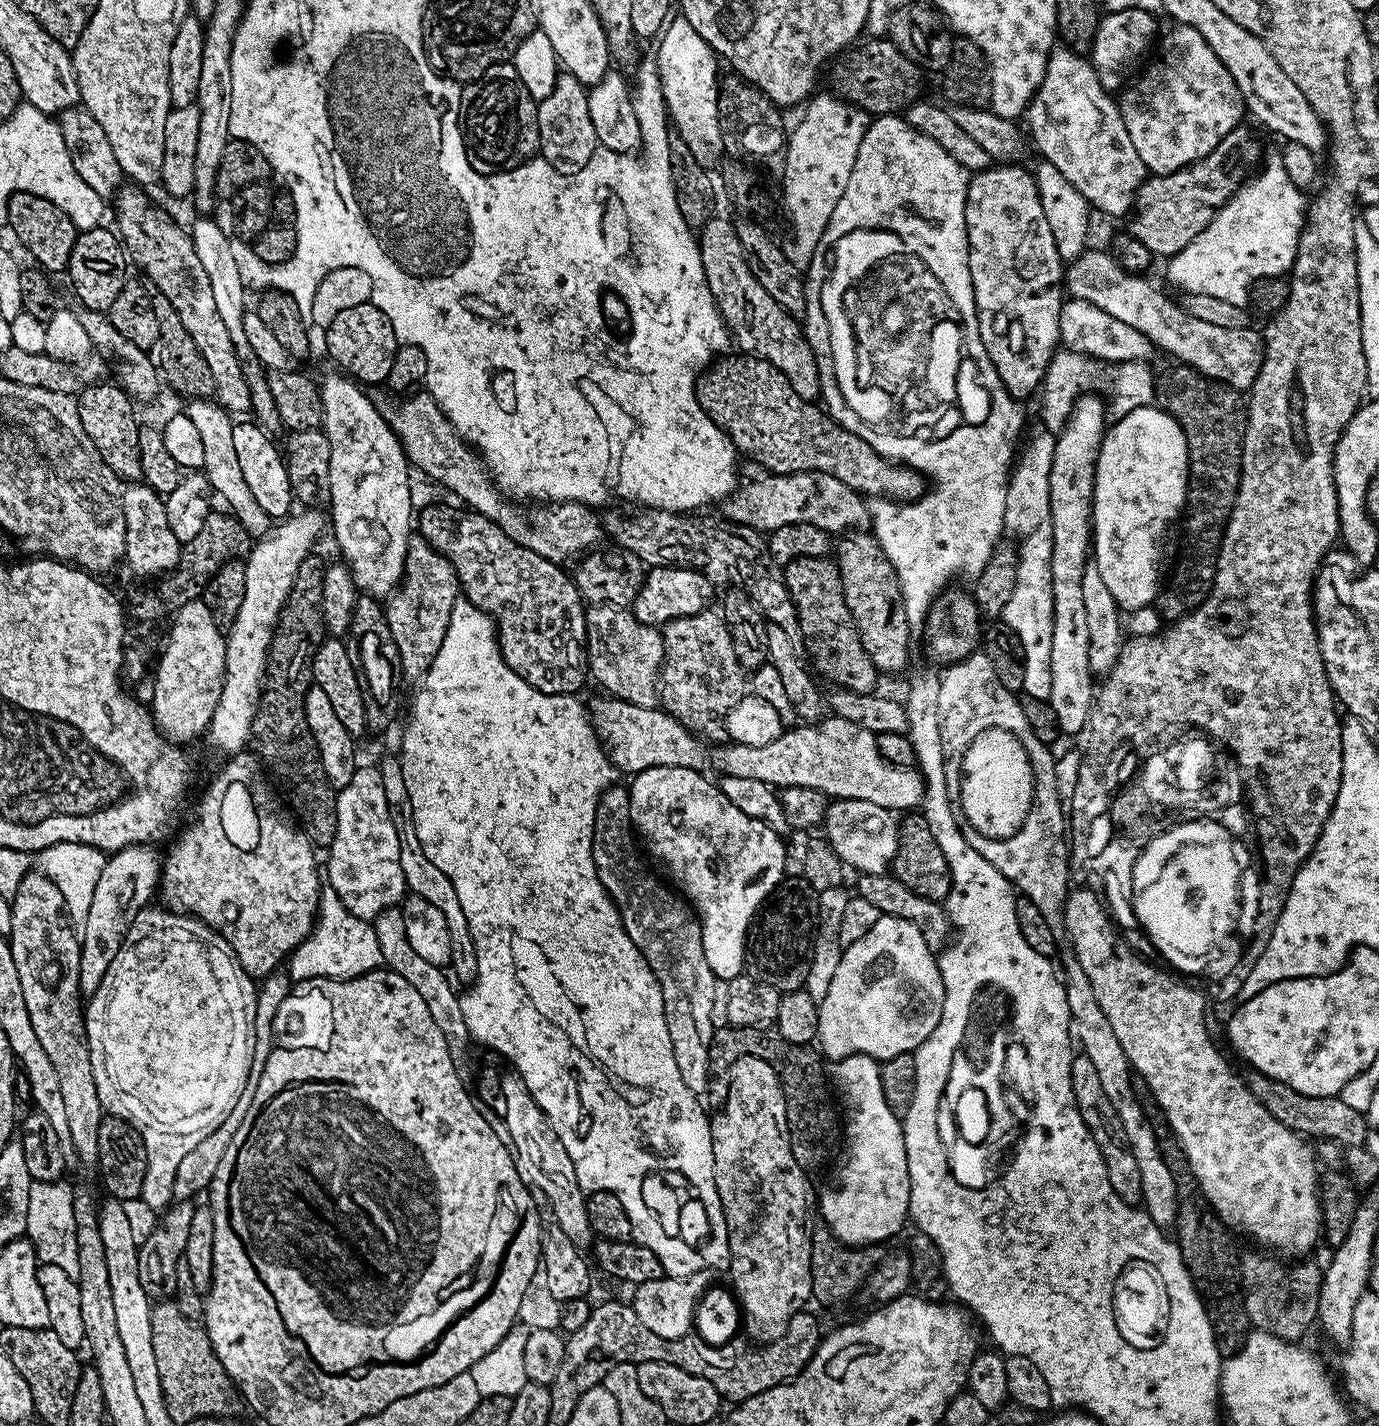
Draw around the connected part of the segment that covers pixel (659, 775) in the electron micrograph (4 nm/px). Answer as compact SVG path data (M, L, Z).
M654 766L631 777L628 797L632 826L643 847L652 851L698 913L710 970L717 980L729 981L745 971L744 939L752 917L785 879L784 844L781 833L742 814L708 779L689 768Z

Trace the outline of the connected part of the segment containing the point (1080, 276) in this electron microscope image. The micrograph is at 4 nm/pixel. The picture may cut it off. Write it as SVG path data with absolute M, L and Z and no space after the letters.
M1085 250L1066 268L1066 288L1077 300L1085 300L1134 326L1144 333L1157 349L1165 348L1181 365L1195 368L1204 376L1237 390L1251 389L1264 361L1264 338L1252 326L1227 328L1202 322L1183 307L1179 308L1160 288L1155 288L1143 275L1122 267L1111 251Z

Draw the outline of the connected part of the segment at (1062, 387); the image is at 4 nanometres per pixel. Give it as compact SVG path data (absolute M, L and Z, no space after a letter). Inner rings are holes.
M1060 350L1052 357L1052 364L1048 367L1047 383L1052 383L1052 392L1045 402L1044 408L1052 416L1067 417L1074 407L1074 401L1081 394L1088 394L1099 382L1108 391L1107 399L1110 401L1110 412L1113 417L1119 418L1130 414L1135 408L1147 408L1153 403L1153 383L1154 372L1148 369L1149 365L1144 362L1120 362L1109 372L1104 372L1100 376L1101 365L1093 357L1085 356L1083 352L1075 350Z

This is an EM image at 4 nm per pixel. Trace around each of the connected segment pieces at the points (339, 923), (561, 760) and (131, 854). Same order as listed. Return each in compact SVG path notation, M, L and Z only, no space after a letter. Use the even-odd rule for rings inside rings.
M328 886L320 893L320 906L312 933L292 951L286 968L296 982L309 978L348 980L362 973L375 972L383 964L375 927L369 921L355 917L339 900L335 890ZM355 958L358 964L341 964L342 960L352 962Z
M460 598L456 602L442 646L415 691L417 692L412 696L412 713L408 716L404 737L400 740L398 757L410 805L413 806L413 826L416 828L418 842L427 858L454 884L477 954L477 980L465 991L468 993L460 996L462 1018L466 1018L469 1037L477 1045L485 1044L486 1047L501 1052L513 1064L510 1064L511 1067L526 1084L534 1102L543 1110L546 1109L548 1119L556 1122L561 1116L568 1120L568 1124L559 1125L558 1131L573 1159L581 1190L585 1194L613 1192L622 1206L626 1206L626 1214L630 1214L632 1240L654 1250L669 1277L687 1278L698 1271L714 1270L723 1264L725 1267L730 1260L728 1231L714 1178L710 1116L704 1113L703 1106L696 1101L699 1100L697 1093L691 1092L686 1082L682 1082L678 1062L674 1062L670 1030L666 1030L666 1014L658 978L654 978L654 970L650 970L638 946L630 942L630 934L626 934L622 926L616 904L602 886L594 866L592 835L596 807L600 795L607 788L613 787L615 780L612 779L618 776L618 772L613 768L610 758L604 753L604 747L600 745L600 739L592 729L589 709L585 705L583 708L576 701L575 695L551 696L539 692L518 674L514 674L500 652L496 626L492 623L491 616L487 616L467 598Z
M147 844L121 848L104 863L102 875L98 878L91 898L90 914L86 916L82 935L79 937L78 982L85 997L92 996L94 990L102 986L102 978L106 978L106 970L110 970L110 966L120 956L132 923L140 912L145 911L150 898L155 897L162 871L162 856L152 847L154 846Z

